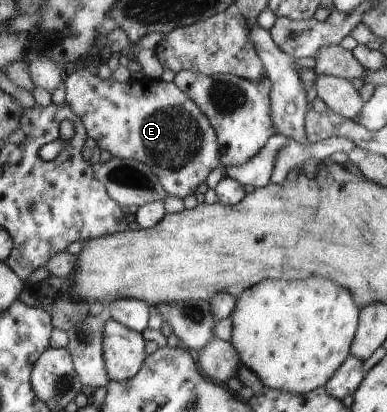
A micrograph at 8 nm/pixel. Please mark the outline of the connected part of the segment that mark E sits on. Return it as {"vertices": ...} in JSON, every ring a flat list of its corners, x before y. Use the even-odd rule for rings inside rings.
{"vertices":[[79,69,65,79,66,102,88,129,88,135,101,150,107,150,111,156,125,160,136,160,147,165,158,178,167,195,185,198,219,165,220,143,216,139,216,131,208,117,192,99,177,87,174,82,166,83,160,79,150,79,142,75,133,76,127,83,118,83,112,77,103,81,89,73,87,69]]}

